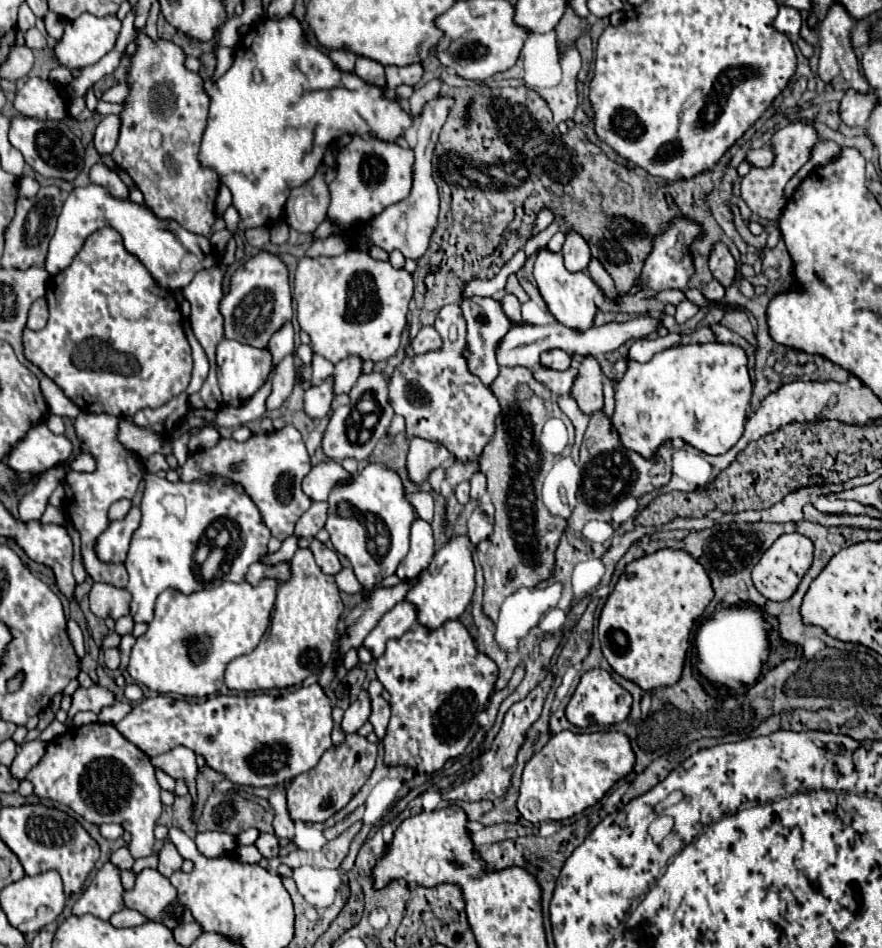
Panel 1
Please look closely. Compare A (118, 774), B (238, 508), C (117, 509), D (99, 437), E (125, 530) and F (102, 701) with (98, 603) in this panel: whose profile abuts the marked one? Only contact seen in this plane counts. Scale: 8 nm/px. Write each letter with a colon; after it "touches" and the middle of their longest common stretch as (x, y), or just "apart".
A: apart
B: touches (131, 599)
C: apart
D: touches (110, 584)
E: apart
F: apart

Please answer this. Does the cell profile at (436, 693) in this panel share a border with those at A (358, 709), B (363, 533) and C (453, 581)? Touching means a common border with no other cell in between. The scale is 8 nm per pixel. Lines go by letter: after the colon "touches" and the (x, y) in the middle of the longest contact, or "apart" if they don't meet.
A: apart
B: apart
C: touches (438, 627)

